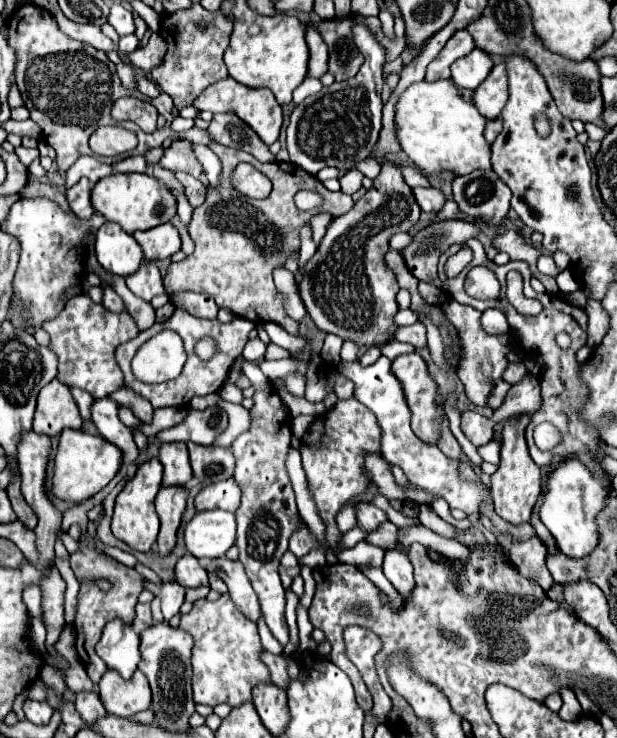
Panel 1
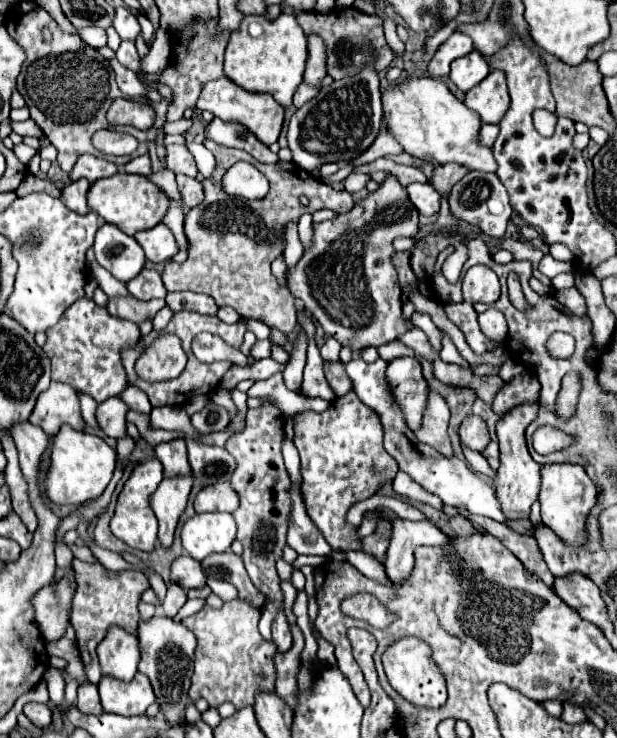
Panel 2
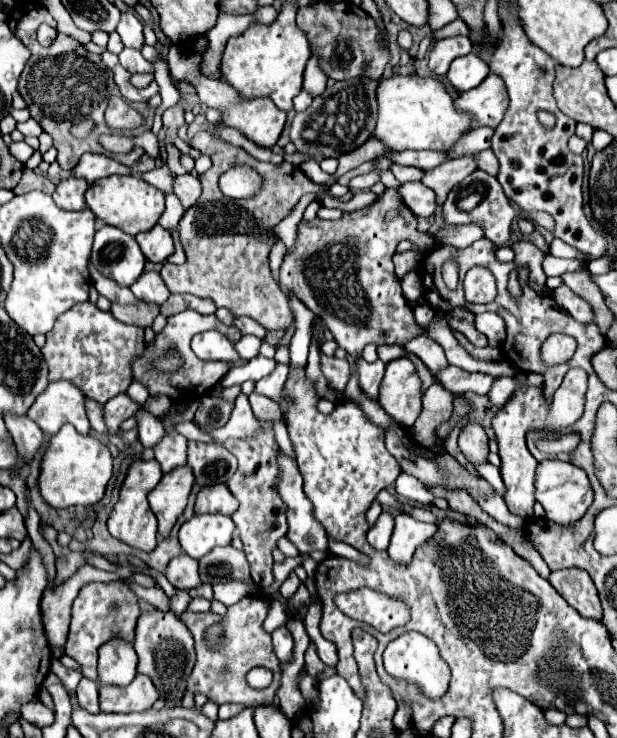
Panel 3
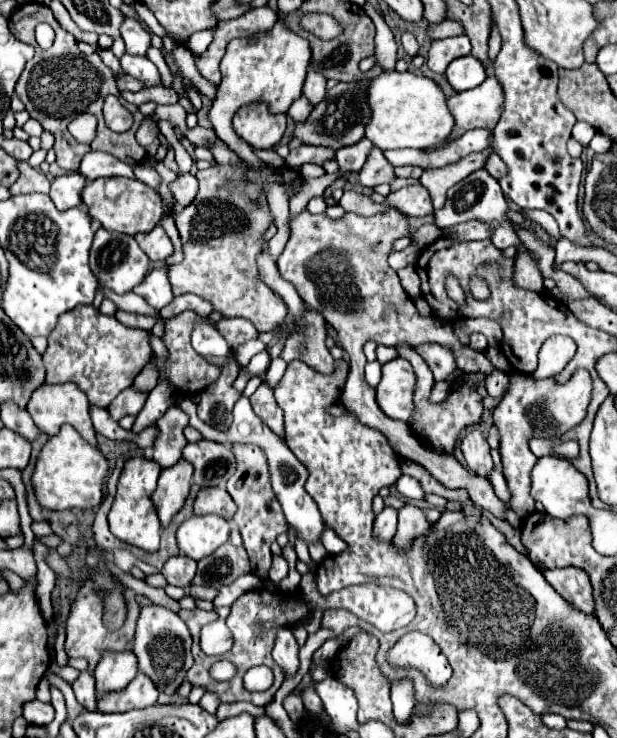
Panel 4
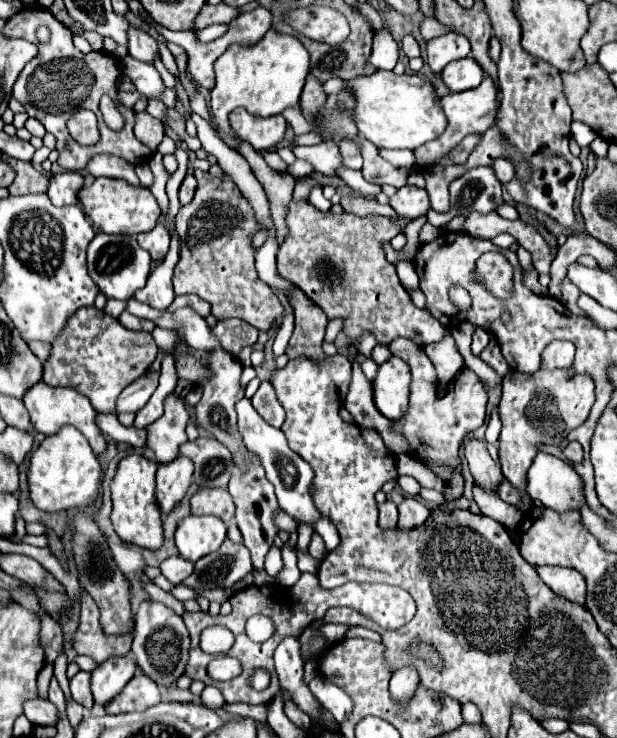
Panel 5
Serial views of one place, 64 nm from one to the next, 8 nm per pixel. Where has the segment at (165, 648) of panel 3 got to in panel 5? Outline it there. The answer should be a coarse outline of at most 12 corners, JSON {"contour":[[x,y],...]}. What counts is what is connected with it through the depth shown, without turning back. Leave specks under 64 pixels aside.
{"contour":[[142,602],[132,654],[160,688],[186,670],[190,636],[164,604]]}

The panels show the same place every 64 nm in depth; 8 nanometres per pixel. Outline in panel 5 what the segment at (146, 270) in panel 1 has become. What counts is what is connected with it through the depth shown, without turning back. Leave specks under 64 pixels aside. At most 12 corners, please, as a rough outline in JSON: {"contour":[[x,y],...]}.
{"contour":[[171,237],[166,260],[134,296],[156,310],[174,300],[172,270],[180,239]]}

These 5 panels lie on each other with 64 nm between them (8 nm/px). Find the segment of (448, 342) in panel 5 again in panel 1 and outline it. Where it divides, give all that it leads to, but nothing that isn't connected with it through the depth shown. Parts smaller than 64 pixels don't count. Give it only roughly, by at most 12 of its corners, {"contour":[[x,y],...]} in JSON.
{"contour":[[424,324],[400,326],[394,340],[410,342],[416,348],[426,346]]}

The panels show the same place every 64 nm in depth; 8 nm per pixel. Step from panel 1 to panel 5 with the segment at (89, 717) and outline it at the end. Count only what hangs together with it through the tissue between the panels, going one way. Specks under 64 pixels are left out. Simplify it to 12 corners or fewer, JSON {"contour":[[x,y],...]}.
{"contour":[[78,672],[70,680],[70,692],[84,708],[92,708],[90,672]]}

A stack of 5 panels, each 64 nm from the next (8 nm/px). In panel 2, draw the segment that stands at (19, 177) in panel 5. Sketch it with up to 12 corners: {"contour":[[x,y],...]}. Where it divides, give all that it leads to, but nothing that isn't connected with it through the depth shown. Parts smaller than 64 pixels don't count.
{"contour":[[28,174],[18,196],[32,192],[46,192],[60,198],[60,190],[54,182]]}

